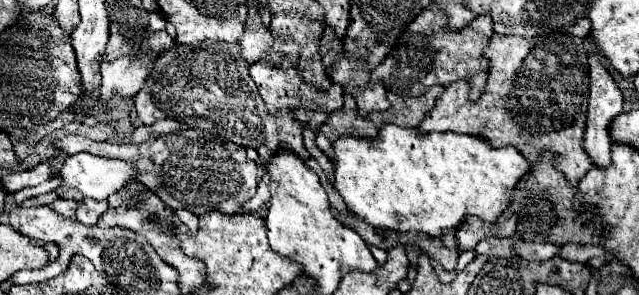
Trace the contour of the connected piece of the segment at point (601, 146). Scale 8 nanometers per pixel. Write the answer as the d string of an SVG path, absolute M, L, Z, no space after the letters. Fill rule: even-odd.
M589 56L589 76L591 76L591 92L589 92L589 106L587 106L587 124L585 124L585 138L583 150L591 156L591 162L599 168L607 168L611 164L611 138L609 138L609 122L621 114L623 110L623 96L617 84L613 82L611 74L605 66L597 60L597 56Z

